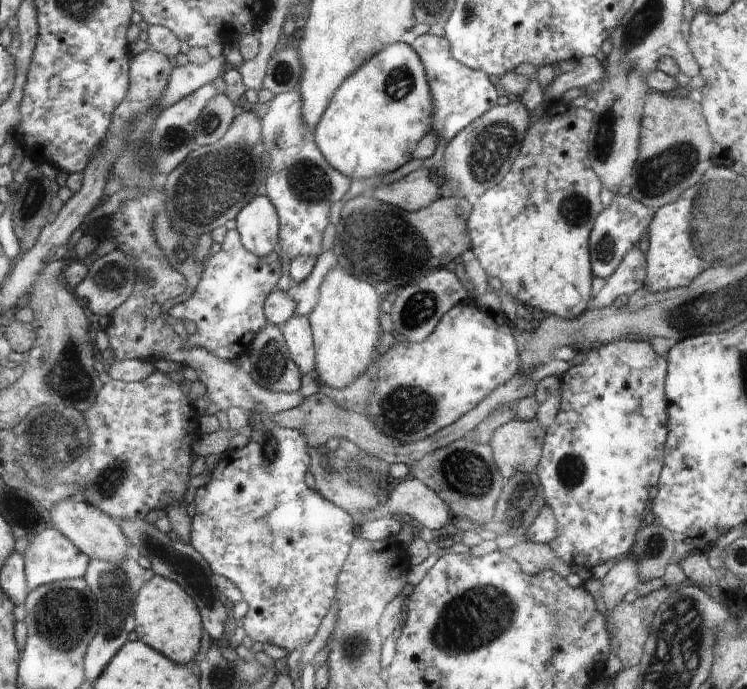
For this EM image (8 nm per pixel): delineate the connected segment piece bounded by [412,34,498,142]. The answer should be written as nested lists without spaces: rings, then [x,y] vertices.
[[[430,34],[418,36],[412,48],[422,58],[425,72],[430,72],[427,80],[434,84],[434,100],[438,100],[438,120],[434,120],[434,130],[438,130],[436,134],[440,138],[450,142],[470,122],[480,118],[492,106],[496,107],[498,92],[488,79],[488,74],[478,69],[471,69],[456,60],[446,37],[430,36]]]

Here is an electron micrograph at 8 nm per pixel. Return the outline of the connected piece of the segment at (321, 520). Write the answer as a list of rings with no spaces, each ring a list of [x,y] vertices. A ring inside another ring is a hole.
[[[248,413],[248,416],[250,423],[248,444],[242,449],[224,452],[220,456],[218,466],[211,473],[210,482],[196,490],[195,503],[197,507],[192,519],[189,543],[204,557],[216,577],[224,576],[224,578],[228,578],[242,593],[243,601],[247,604],[246,614],[241,620],[245,634],[256,642],[268,642],[276,646],[282,646],[282,648],[292,652],[298,646],[306,646],[317,636],[317,632],[320,630],[318,626],[321,626],[322,619],[327,615],[326,612],[329,612],[329,608],[337,596],[337,580],[340,578],[340,572],[346,559],[349,558],[353,540],[357,537],[357,525],[345,509],[340,508],[333,501],[326,500],[326,497],[323,497],[321,493],[310,490],[304,484],[304,476],[306,476],[308,464],[310,464],[310,456],[306,452],[306,440],[304,440],[300,431],[280,426],[270,414]]]

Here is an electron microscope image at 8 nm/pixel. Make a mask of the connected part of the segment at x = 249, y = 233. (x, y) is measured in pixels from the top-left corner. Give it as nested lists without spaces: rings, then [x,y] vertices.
[[[257,196],[239,213],[237,231],[251,253],[267,257],[276,250],[281,232],[280,216],[268,196]]]

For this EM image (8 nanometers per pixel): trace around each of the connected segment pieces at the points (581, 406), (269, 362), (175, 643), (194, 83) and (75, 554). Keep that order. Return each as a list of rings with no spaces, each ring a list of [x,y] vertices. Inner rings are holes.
[[[622,338],[611,343],[595,344],[585,351],[585,361],[580,364],[570,365],[569,369],[560,376],[560,388],[558,390],[561,401],[560,410],[554,424],[545,431],[544,452],[538,468],[538,478],[544,490],[545,504],[552,508],[557,520],[557,537],[551,542],[551,549],[558,558],[570,566],[584,566],[588,570],[608,562],[630,556],[638,532],[646,528],[646,512],[652,509],[652,501],[655,499],[658,479],[664,468],[665,448],[669,436],[668,397],[666,394],[666,360],[652,348],[648,342],[642,342],[642,338]]]
[[[266,325],[253,340],[254,348],[248,356],[251,362],[249,375],[261,385],[262,388],[270,389],[277,393],[298,393],[300,388],[300,372],[294,359],[290,358],[288,344],[283,332],[277,325]]]
[[[154,575],[140,590],[136,598],[136,634],[140,641],[149,644],[171,661],[186,664],[194,661],[200,650],[202,623],[194,599],[173,580]]]
[[[220,56],[218,59],[211,58],[206,64],[195,65],[188,63],[186,66],[178,65],[170,76],[170,84],[163,95],[163,100],[152,114],[158,114],[164,108],[173,105],[175,102],[182,100],[185,96],[192,94],[201,86],[208,82],[212,82],[224,66],[225,58]]]
[[[54,526],[44,529],[29,544],[25,552],[25,559],[27,562],[29,587],[33,591],[45,584],[82,578],[89,571],[92,558]]]

